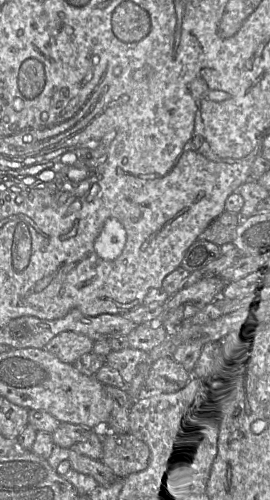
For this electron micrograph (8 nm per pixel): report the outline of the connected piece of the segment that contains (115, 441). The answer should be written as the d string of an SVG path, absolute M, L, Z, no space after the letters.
M105 432L102 447L101 461L118 478L143 471L149 465L150 451L148 445L131 433Z

